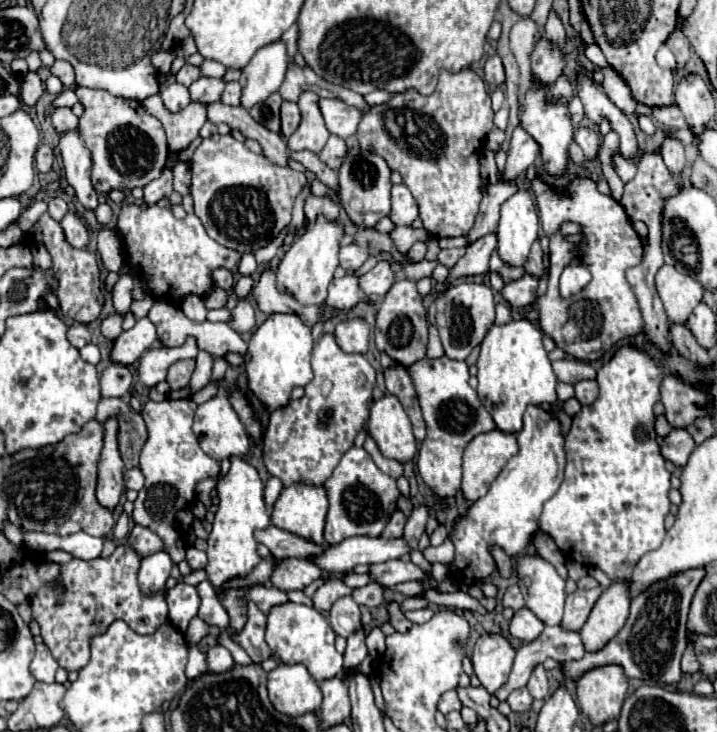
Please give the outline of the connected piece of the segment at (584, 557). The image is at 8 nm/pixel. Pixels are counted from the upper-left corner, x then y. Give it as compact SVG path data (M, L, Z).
M618 346L614 350L614 354L610 356L608 362L602 364L602 368L598 370L596 374L596 380L598 380L598 386L600 386L600 394L598 398L594 400L594 404L588 404L588 406L582 406L582 410L572 418L572 426L570 426L570 432L566 436L566 458L568 458L568 464L566 464L566 476L564 476L564 482L562 486L558 488L558 492L544 504L540 516L538 516L538 528L540 532L548 534L556 546L560 548L562 556L566 560L574 560L574 562L580 562L584 566L592 564L592 566L598 566L600 570L604 570L610 580L624 580L624 578L630 578L632 576L632 570L634 566L638 564L638 560L650 552L650 550L656 550L664 536L666 536L666 530L664 530L664 518L668 516L670 512L670 500L668 500L668 490L670 490L670 472L666 470L664 466L664 458L660 454L660 446L656 442L656 430L654 430L654 420L656 420L656 414L654 414L654 404L660 402L660 384L662 384L662 378L664 378L664 366L658 358L650 356L650 352L646 350L638 350L636 346Z

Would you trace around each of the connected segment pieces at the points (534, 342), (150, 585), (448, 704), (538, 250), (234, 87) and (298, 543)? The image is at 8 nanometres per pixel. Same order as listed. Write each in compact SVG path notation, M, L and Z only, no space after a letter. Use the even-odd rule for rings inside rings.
M528 318L510 320L508 324L492 324L480 344L478 356L478 396L492 414L496 428L502 432L520 432L522 414L528 404L540 404L544 410L558 400L556 376L550 366L548 352L542 344L540 328Z
M164 550L144 556L138 570L138 582L142 592L152 594L156 590L164 590L170 570L172 570L172 558Z
M454 690L444 692L444 696L440 696L440 700L438 700L438 710L440 710L442 714L448 714L448 712L460 710L460 708L462 708L462 702L458 700L458 696L456 696Z
M540 240L534 242L533 247L528 255L527 262L524 267L525 270L540 279L544 272L544 265L542 261L543 251L540 245Z
M228 82L226 90L222 94L222 104L228 106L240 106L240 96L242 96L242 88L238 82Z
M268 526L266 530L258 530L256 540L266 544L270 548L270 552L280 560L290 558L290 556L300 556L300 558L320 556L328 548L328 544L314 544L314 542L304 540L278 526Z

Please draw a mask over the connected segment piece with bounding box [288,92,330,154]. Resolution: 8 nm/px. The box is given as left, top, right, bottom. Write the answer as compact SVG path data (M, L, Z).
M302 94L298 100L300 112L302 112L302 122L298 130L288 138L288 148L294 150L310 150L310 152L320 152L330 136L320 106L318 106L318 96L316 94Z

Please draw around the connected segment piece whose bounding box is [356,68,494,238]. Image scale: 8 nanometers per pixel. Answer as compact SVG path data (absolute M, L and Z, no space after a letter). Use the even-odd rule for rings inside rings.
M464 68L460 72L442 72L440 84L434 94L422 96L416 90L406 90L394 94L382 106L372 106L358 126L356 138L360 148L382 156L390 170L400 172L404 184L418 202L420 218L424 228L434 238L444 236L464 236L472 226L478 214L482 200L482 178L480 178L480 152L482 140L492 130L492 108L490 94L478 74ZM392 108L410 108L420 114L420 134L402 132L394 136L386 128L386 110Z

